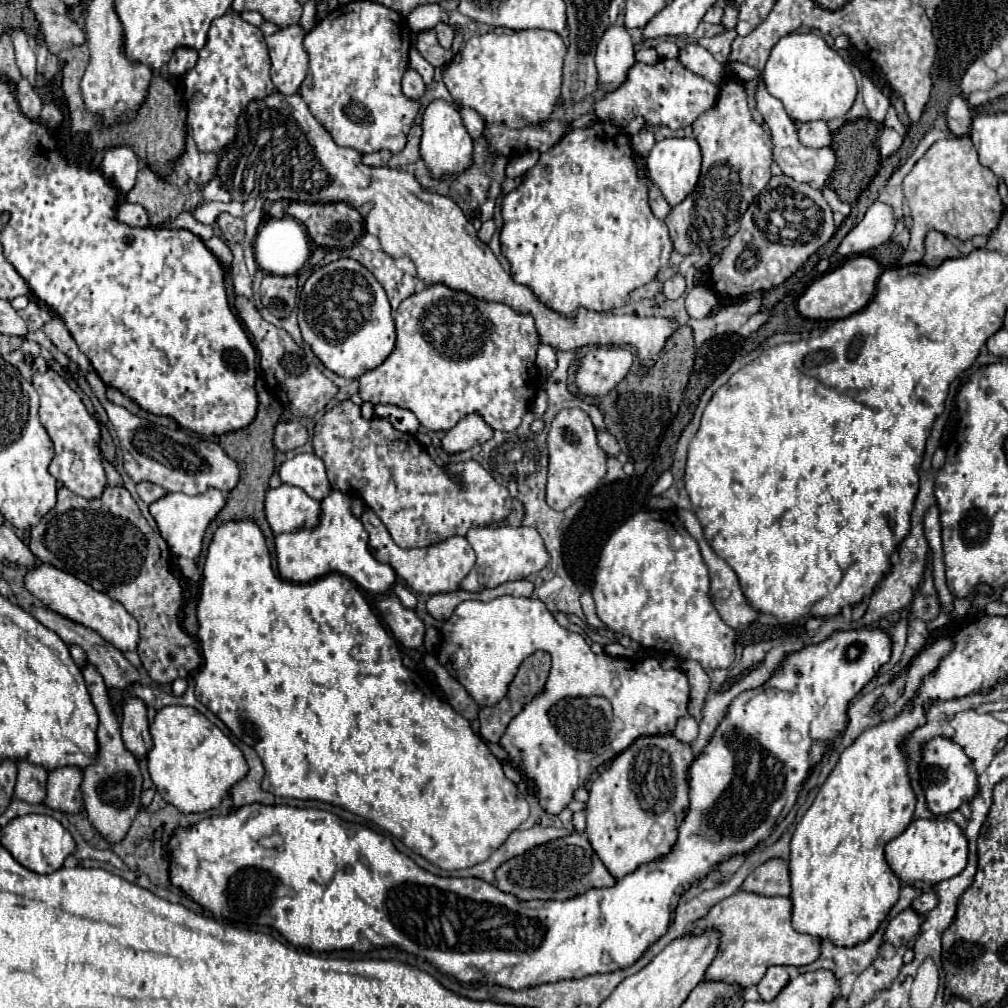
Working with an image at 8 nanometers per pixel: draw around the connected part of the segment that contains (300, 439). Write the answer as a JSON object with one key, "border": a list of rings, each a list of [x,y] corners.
{"border":[[[290,420],[290,422],[280,422],[276,426],[274,432],[274,446],[280,452],[290,452],[298,446],[304,446],[308,440],[308,430],[298,422],[298,420]]]}

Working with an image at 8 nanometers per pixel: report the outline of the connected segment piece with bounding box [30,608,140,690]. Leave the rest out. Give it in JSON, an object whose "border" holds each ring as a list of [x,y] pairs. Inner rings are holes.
{"border":[[[30,608],[30,612],[32,612],[32,616],[34,616],[38,622],[42,622],[46,628],[54,630],[66,644],[78,644],[78,646],[86,652],[88,662],[92,662],[92,664],[98,668],[98,672],[102,672],[102,678],[104,678],[104,682],[106,682],[108,688],[120,688],[120,690],[122,690],[122,688],[126,688],[128,684],[140,680],[138,670],[123,657],[123,653],[120,652],[118,648],[114,648],[112,644],[108,644],[104,638],[100,638],[94,630],[90,630],[90,628],[78,624],[78,622],[72,622],[72,620],[56,614],[56,612],[48,610],[48,608]]]}

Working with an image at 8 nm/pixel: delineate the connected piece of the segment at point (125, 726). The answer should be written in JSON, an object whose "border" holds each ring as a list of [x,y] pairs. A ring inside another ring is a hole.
{"border":[[[130,696],[126,700],[120,702],[122,708],[122,720],[120,720],[120,728],[122,728],[122,740],[126,744],[126,748],[136,756],[136,758],[144,758],[146,752],[150,750],[150,732],[148,732],[148,718],[146,718],[146,704],[136,698]]]}

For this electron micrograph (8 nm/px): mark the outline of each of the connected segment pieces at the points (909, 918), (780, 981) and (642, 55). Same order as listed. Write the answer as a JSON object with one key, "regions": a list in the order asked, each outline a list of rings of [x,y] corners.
{"regions":[[[[904,910],[900,912],[896,918],[890,920],[890,924],[886,926],[884,932],[884,944],[892,944],[892,946],[902,946],[908,944],[920,930],[922,918],[914,912],[914,910]]],[[[772,966],[772,968],[768,968],[766,976],[758,982],[758,994],[760,994],[760,998],[764,1002],[774,1000],[780,994],[780,990],[788,984],[788,980],[790,980],[790,976],[788,976],[788,970],[784,966]]],[[[642,48],[636,52],[636,62],[644,62],[644,64],[656,64],[660,60],[660,56],[656,54],[654,48]]]]}

